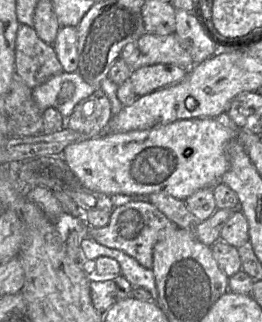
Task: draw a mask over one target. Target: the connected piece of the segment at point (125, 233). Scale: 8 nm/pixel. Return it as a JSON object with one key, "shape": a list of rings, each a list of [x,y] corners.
{"shape":[[[138,199],[114,208],[109,223],[104,227],[88,227],[87,236],[106,247],[123,251],[134,258],[143,267],[150,269],[153,266],[153,248],[165,229],[176,226],[153,204],[146,199]]]}

